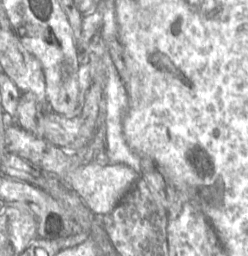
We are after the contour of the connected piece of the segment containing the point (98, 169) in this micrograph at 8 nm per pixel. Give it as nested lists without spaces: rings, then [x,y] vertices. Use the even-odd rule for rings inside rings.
[[[84,163],[60,179],[66,184],[96,217],[103,217],[111,212],[134,186],[139,178],[139,173],[124,164],[98,164]]]

